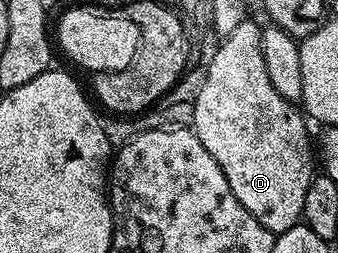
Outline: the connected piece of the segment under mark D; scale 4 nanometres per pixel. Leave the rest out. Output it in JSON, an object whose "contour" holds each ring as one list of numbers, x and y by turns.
{"contour":[[244,20,236,24,232,36,221,39,218,51,210,58,210,67,205,67,203,86,193,100,194,134,208,148,212,160,220,164,232,196,264,224,276,236,288,232,288,228,302,222,304,195,308,193,308,184,312,184,316,173,316,146,306,127,308,118,295,103,290,102,268,80,268,68,264,68,264,52,260,52,262,26,259,23]]}

